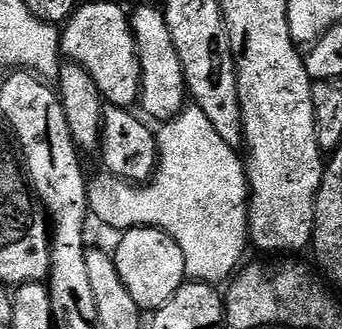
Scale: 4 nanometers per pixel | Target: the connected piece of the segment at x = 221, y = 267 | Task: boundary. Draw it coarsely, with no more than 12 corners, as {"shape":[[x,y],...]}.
{"shape":[[196,104],[145,183],[105,171],[90,213],[162,229],[189,280],[229,282],[250,236],[239,150]]}

